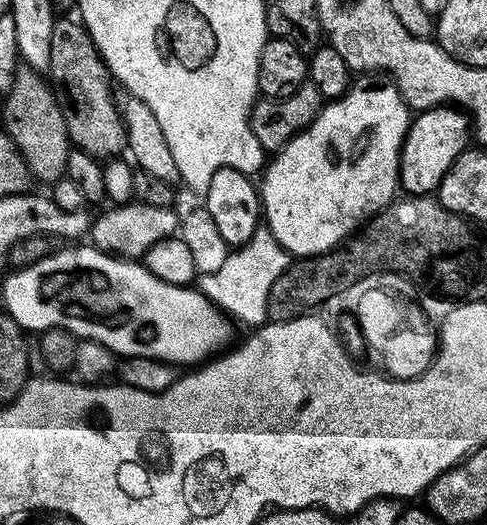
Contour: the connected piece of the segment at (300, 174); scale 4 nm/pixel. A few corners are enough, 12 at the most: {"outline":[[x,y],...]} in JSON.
{"outline":[[360,74],[267,161],[262,220],[296,258],[398,196],[410,109]]}

